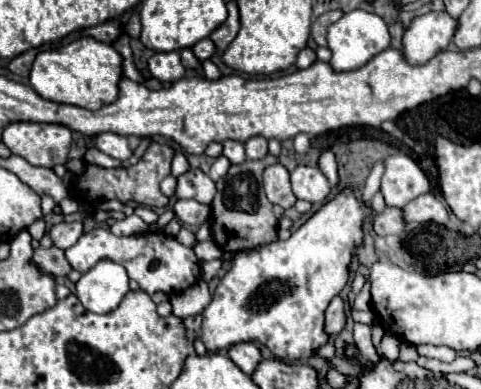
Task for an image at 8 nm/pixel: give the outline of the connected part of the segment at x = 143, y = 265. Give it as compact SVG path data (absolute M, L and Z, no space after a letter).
M97 226L93 230L85 232L71 248L65 250L65 256L67 256L69 264L75 270L79 270L81 274L89 272L99 260L113 260L113 262L125 266L129 278L139 282L141 290L147 294L153 294L157 290L161 290L169 296L177 294L189 286L193 286L201 274L199 260L197 260L193 248L183 246L175 238L165 236L165 234L151 234L151 232L119 238L119 236L111 234L107 226Z

